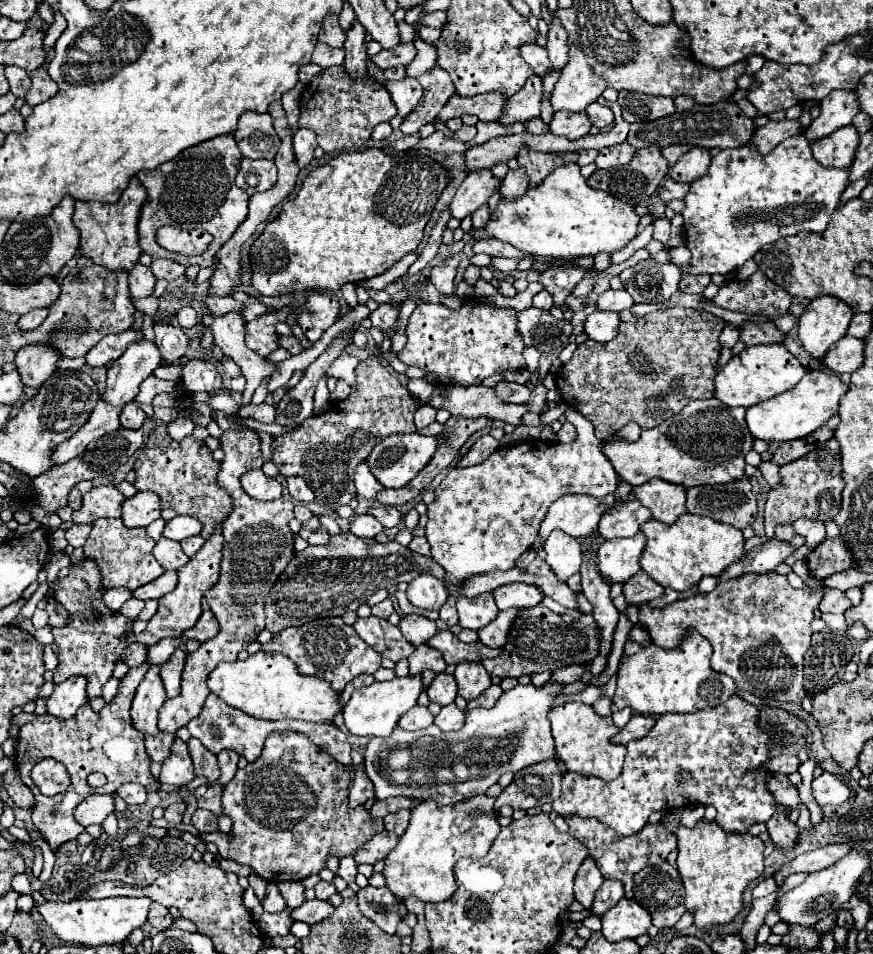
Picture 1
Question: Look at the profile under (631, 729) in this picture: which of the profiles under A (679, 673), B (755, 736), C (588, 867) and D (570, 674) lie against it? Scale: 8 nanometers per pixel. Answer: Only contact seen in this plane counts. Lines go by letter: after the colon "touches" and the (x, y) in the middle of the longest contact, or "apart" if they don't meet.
A: touches (645, 714)
B: touches (644, 735)
C: apart
D: apart

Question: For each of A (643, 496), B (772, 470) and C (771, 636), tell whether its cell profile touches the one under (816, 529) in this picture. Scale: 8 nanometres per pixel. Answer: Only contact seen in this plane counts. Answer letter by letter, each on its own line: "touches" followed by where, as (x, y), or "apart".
A: apart
B: apart
C: apart

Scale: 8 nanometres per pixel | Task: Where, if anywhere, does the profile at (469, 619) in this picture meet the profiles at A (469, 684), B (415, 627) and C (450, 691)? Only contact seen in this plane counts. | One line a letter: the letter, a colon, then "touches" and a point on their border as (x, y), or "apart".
A: apart
B: apart
C: apart

